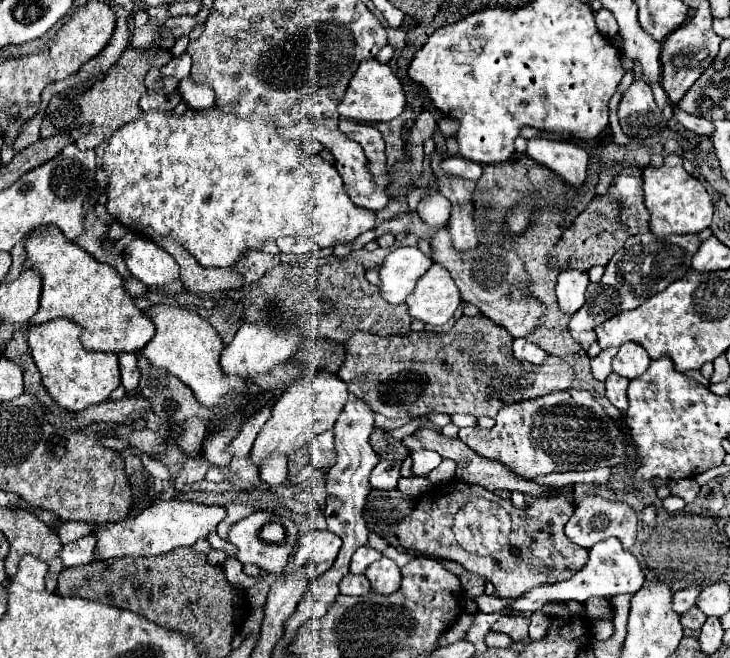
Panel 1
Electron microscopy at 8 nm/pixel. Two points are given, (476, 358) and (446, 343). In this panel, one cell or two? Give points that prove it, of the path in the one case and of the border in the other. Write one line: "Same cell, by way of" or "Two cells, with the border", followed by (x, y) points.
Same cell, by way of (451, 337)

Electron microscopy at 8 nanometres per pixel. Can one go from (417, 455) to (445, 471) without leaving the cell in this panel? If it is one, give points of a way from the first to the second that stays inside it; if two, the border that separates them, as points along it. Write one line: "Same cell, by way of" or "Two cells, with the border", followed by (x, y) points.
Two cells, with the border (427, 477), (427, 475), (432, 470), (434, 470), (434, 468), (437, 468), (440, 465), (440, 462), (443, 462), (443, 459)

